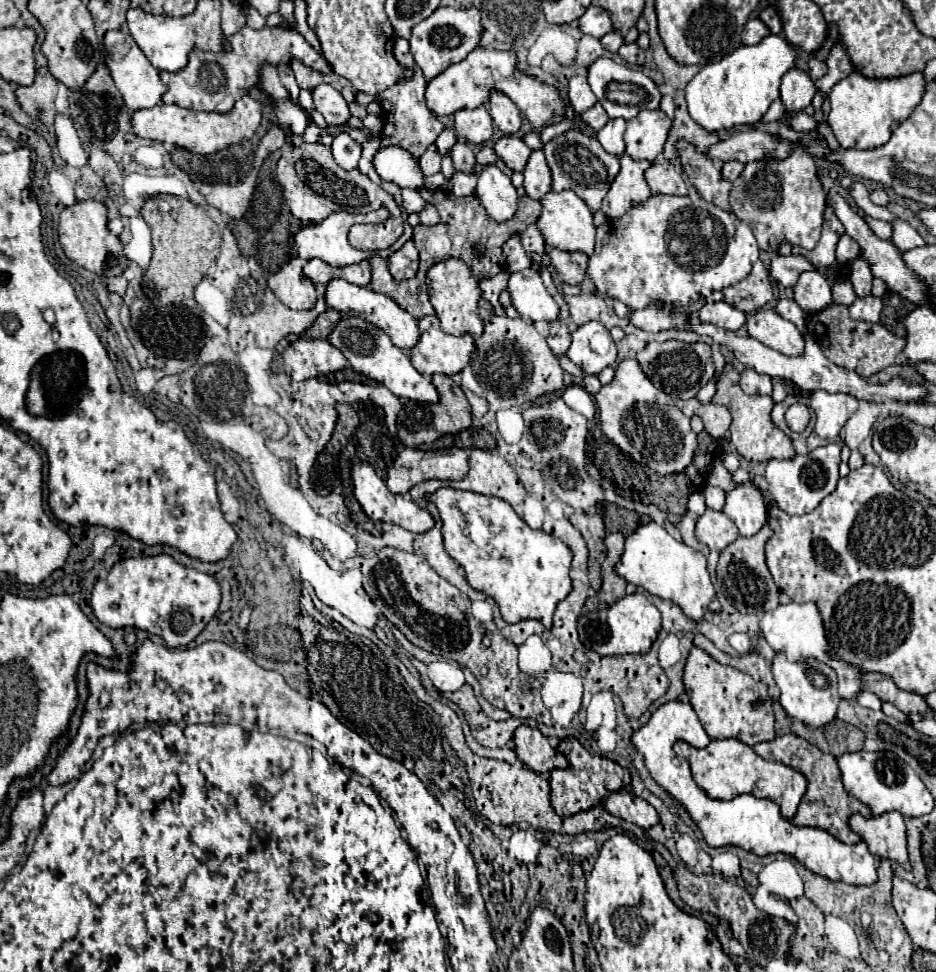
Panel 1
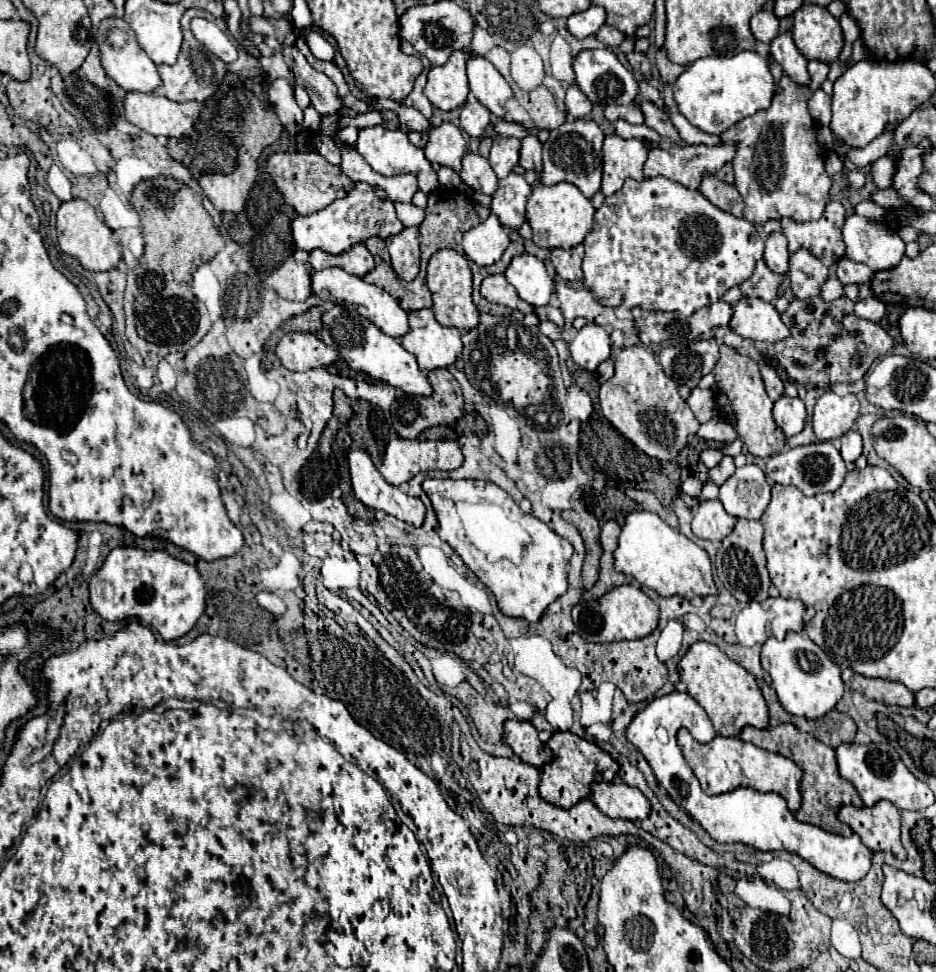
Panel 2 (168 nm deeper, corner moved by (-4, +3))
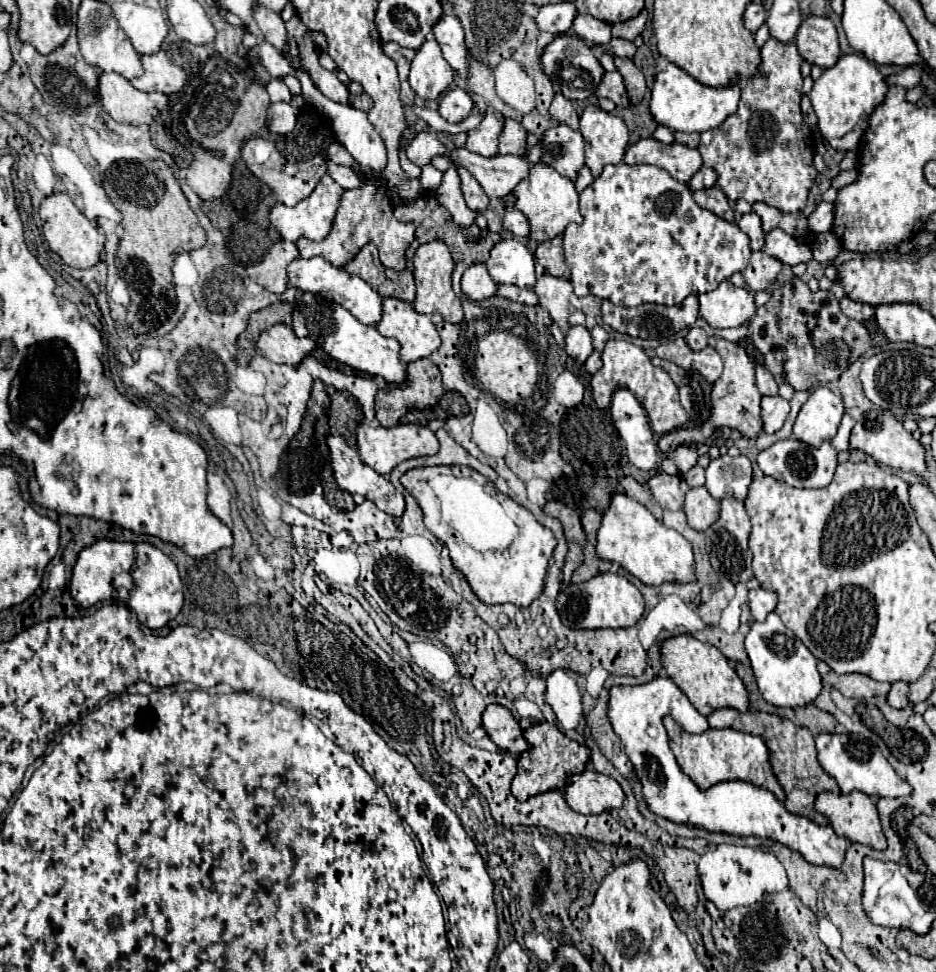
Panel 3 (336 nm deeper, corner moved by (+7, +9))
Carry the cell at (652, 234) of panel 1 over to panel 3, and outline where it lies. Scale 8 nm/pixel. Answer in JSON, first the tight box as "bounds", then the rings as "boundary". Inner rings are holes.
{"bounds":[563,163,749,305],"boundary":[[[617,163],[617,165],[607,165],[603,173],[585,189],[579,193],[579,211],[583,215],[583,223],[569,223],[563,231],[563,249],[565,249],[565,263],[571,269],[571,283],[573,289],[579,297],[585,295],[597,295],[601,299],[609,299],[611,303],[625,303],[625,305],[641,305],[641,303],[659,303],[659,305],[677,305],[681,303],[687,295],[697,295],[703,291],[713,291],[721,281],[729,279],[735,271],[743,271],[749,263],[749,237],[739,231],[735,223],[725,223],[721,217],[713,215],[711,211],[705,211],[693,201],[693,193],[685,183],[675,181],[667,171],[653,167],[653,165],[627,165],[627,163]]]}

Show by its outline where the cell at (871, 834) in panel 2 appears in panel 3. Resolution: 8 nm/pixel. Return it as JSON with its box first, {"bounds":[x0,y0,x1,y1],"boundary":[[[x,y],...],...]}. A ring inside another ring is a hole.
{"bounds":[815,791,887,849],"boundary":[[[823,791],[817,795],[815,799],[815,809],[825,815],[833,827],[833,831],[839,835],[839,837],[845,837],[849,839],[851,843],[861,843],[861,845],[867,845],[871,849],[885,849],[887,847],[887,841],[885,841],[885,835],[881,831],[881,825],[879,825],[879,817],[877,817],[877,807],[875,803],[871,801],[869,795],[861,793],[861,791],[851,791],[847,795],[839,793],[829,793],[829,791]]]}

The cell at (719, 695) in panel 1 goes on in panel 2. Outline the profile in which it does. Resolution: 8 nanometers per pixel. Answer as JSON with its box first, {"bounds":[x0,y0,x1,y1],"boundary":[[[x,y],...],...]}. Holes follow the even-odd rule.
{"bounds":[678,641,768,737],"boundary":[[[706,641],[694,643],[678,663],[678,671],[680,671],[680,679],[688,687],[688,693],[706,711],[718,735],[736,737],[748,725],[756,729],[768,727],[768,705],[762,697],[756,677],[748,673],[742,665],[732,661],[716,645]]]}

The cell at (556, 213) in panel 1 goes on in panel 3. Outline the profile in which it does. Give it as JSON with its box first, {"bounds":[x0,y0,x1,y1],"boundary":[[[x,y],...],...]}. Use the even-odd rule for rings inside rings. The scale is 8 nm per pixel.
{"bounds":[511,163,583,243],"boundary":[[[535,163],[529,169],[529,175],[515,185],[515,189],[511,191],[511,195],[515,197],[515,207],[521,213],[525,213],[525,217],[531,223],[531,239],[535,239],[539,243],[561,235],[571,221],[581,223],[581,219],[583,219],[581,213],[577,211],[577,199],[579,199],[579,195],[575,191],[573,181],[569,177],[557,173],[551,165]]]}

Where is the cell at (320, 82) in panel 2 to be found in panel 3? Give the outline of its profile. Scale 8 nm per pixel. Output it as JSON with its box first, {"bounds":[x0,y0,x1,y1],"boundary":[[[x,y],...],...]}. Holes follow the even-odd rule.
{"bounds":[253,3,287,53],"boundary":[[[255,3],[253,7],[253,19],[257,21],[261,33],[265,35],[265,39],[281,53],[287,51],[287,31],[283,25],[283,19],[279,13],[269,11],[267,7]]]}

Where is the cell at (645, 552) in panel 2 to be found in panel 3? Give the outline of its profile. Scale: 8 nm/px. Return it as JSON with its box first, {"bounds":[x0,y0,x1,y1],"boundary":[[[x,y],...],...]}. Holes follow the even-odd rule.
{"bounds":[597,493,695,585],"boundary":[[[623,493],[613,495],[609,509],[603,513],[603,521],[597,531],[597,557],[617,561],[645,585],[661,585],[663,581],[689,583],[695,579],[691,543],[675,529],[657,521],[645,505]]]}

